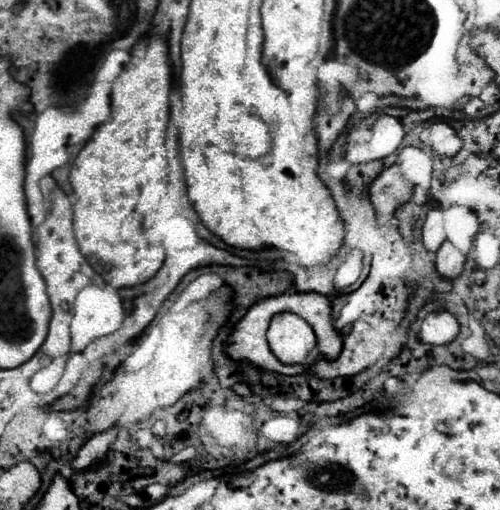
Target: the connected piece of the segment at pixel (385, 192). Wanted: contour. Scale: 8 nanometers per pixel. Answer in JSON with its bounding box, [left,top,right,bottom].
[365,166,413,226]

